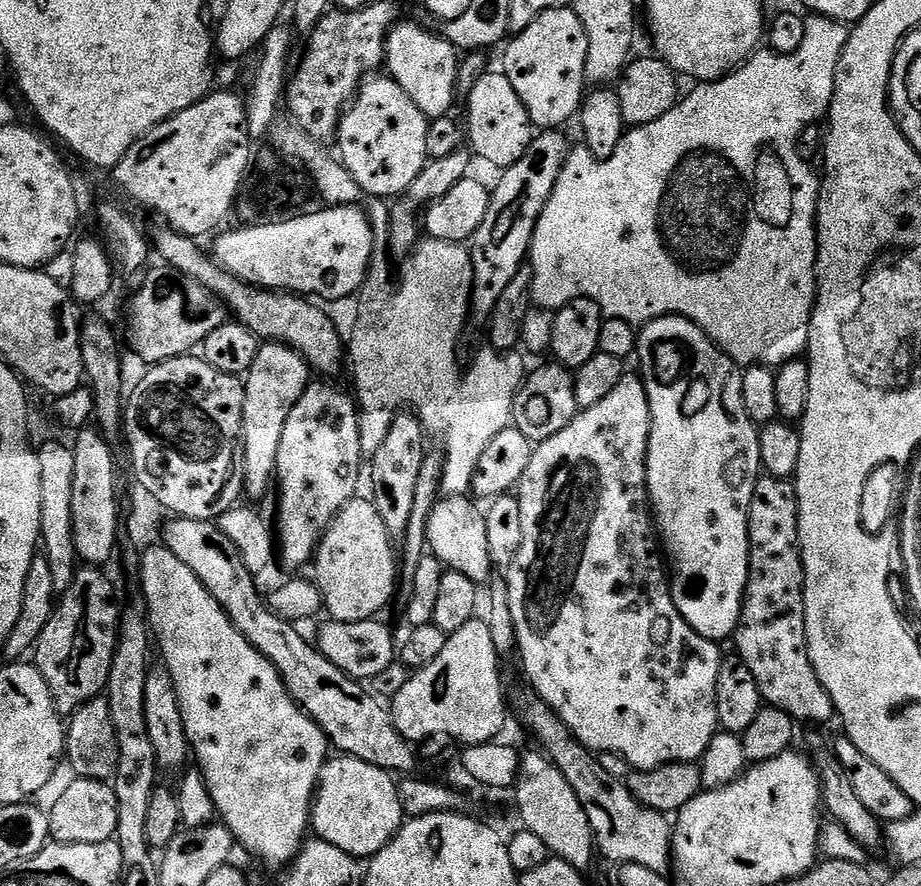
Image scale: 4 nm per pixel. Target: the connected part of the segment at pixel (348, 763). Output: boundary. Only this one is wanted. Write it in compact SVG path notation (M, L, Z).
M340 754L336 757L329 759L320 775L312 801L311 831L346 854L371 858L392 841L405 823L397 781L392 781L391 771L367 764L354 756Z

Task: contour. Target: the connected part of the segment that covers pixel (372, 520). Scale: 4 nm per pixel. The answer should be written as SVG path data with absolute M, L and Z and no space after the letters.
M353 498L344 506L319 538L315 550L314 565L316 576L314 583L320 588L324 599L323 611L333 620L342 622L358 622L379 617L380 611L391 602L398 592L398 556L392 553L394 541L388 536L386 526L372 504L371 499Z

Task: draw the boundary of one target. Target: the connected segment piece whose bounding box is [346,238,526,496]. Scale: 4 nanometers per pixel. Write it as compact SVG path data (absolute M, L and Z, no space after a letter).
M424 238L421 239L420 243L416 245L415 248L412 249L410 255L403 261L404 264L400 268L400 277L397 278L396 284L392 284L392 272L388 269L388 264L384 260L380 260L380 258L373 259L372 266L368 270L368 278L364 281L364 287L362 291L359 293L358 301L360 300L360 313L356 316L356 325L352 328L352 341L349 339L346 344L346 356L347 359L350 361L350 368L352 364L352 376L356 379L356 390L354 388L354 399L356 404L358 405L359 409L359 419L360 419L360 436L361 436L361 450L365 457L370 458L380 447L382 446L382 442L386 442L386 434L390 430L390 426L394 422L394 418L396 416L401 415L405 410L411 410L418 419L420 419L420 424L425 430L425 433L429 437L437 436L438 439L444 443L444 448L448 451L448 460L447 456L446 459L443 461L442 464L442 488L448 496L462 496L465 495L471 489L472 486L472 479L475 477L475 471L478 470L479 458L481 458L482 454L486 451L486 446L490 445L491 440L494 438L496 434L502 433L502 431L506 430L512 423L512 411L514 410L514 406L516 405L516 395L520 392L520 387L524 384L526 379L526 371L524 372L524 360L525 357L521 355L519 351L516 350L508 350L501 354L497 349L491 346L484 346L484 349L481 350L480 353L477 354L476 357L472 360L472 365L469 366L468 372L460 373L460 364L456 361L456 351L460 348L460 335L464 332L464 327L467 324L470 324L470 301L472 299L472 254L471 251L464 244L451 244L450 242L442 242L441 240L433 240L431 238Z

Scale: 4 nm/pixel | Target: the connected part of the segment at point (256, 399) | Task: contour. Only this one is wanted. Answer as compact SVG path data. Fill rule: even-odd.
M261 343L258 358L246 374L244 386L244 492L256 500L268 492L276 474L279 442L286 420L310 383L310 369L303 356L287 344Z

